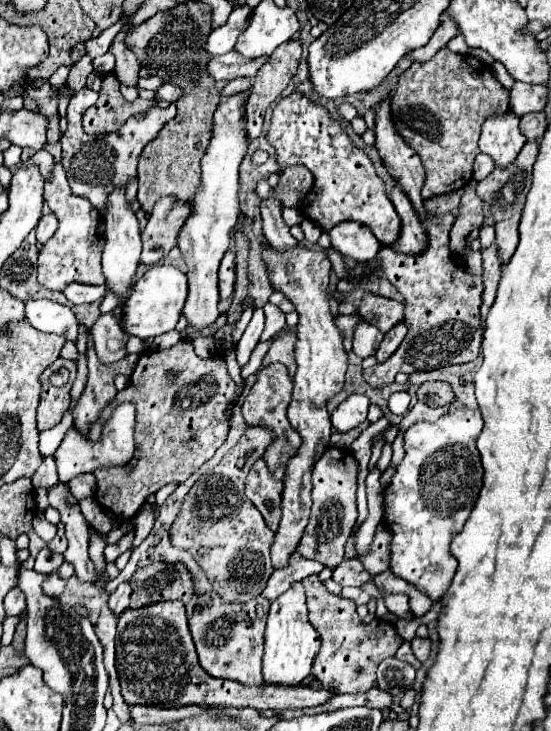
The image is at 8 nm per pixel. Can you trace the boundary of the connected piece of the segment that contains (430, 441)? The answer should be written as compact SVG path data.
M466 406L452 408L434 424L420 422L410 426L410 430L406 430L404 434L406 456L398 466L390 486L384 492L386 524L392 532L390 570L396 576L404 578L406 582L424 590L432 600L442 598L442 594L450 588L450 582L458 566L458 560L454 560L454 556L450 554L450 542L464 528L464 522L468 520L482 488L484 468L480 462L480 452L476 448L476 438L480 436L480 432L482 432L480 410L470 410Z

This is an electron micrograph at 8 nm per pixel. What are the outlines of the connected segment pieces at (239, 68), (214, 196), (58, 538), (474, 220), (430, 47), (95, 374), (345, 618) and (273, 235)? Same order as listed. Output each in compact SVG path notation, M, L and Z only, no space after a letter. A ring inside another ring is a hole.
M230 50L224 56L214 56L208 64L208 72L210 76L214 76L216 80L234 80L240 76L256 76L256 72L266 64L266 58L270 56L262 56L262 58L242 58L242 54L238 54L236 50Z
M236 94L222 100L214 112L214 134L208 144L208 150L202 158L202 186L192 198L194 214L186 220L186 226L178 234L178 248L188 266L188 300L182 314L188 320L188 326L202 330L212 326L220 316L218 302L218 266L232 242L232 230L238 222L240 202L238 202L238 168L246 154L246 130L242 124L246 96Z
M62 522L58 524L58 532L56 532L54 540L48 542L48 548L50 548L52 552L60 552L60 554L66 550L66 536L64 536L64 524L62 524Z
M474 182L466 186L466 194L462 196L456 222L450 230L450 248L454 254L462 254L462 238L470 234L474 228L482 226L484 214L482 214L482 200L474 194Z
M446 18L444 22L440 22L438 30L432 34L432 38L430 38L430 42L428 42L426 46L420 46L418 50L410 50L410 54L406 54L406 56L408 56L410 60L424 62L426 58L432 58L440 48L444 48L446 42L448 42L450 38L454 38L456 34L458 34L458 26L456 26L450 18Z
M88 344L88 384L74 408L74 428L88 438L92 422L96 422L102 410L114 400L116 374L132 374L138 354L128 354L114 364L100 364L96 358L94 348Z
M316 574L304 578L302 584L308 598L308 618L322 640L320 652L314 658L312 676L332 694L368 692L376 682L376 666L384 658L394 656L402 644L402 636L396 632L396 626L380 618L374 618L368 624L362 622L356 612L354 600L330 594Z
M262 200L262 220L264 220L264 234L272 248L278 254L284 254L292 250L298 242L290 234L290 228L284 224L282 214L280 214L280 202L276 200Z

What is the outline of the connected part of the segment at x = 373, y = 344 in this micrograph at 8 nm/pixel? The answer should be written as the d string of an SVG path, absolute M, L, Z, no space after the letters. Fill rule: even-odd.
M362 318L354 330L354 354L360 358L372 356L378 350L382 338L384 338L384 334Z

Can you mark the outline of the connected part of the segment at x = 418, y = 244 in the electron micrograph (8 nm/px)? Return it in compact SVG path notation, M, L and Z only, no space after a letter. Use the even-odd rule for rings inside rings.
M394 180L390 200L392 200L394 208L398 210L398 216L402 218L402 232L400 232L400 238L394 244L394 248L398 252L406 252L406 254L420 254L426 248L424 224L422 224L420 216L416 214L412 202L406 200L406 192L398 184L398 180Z

